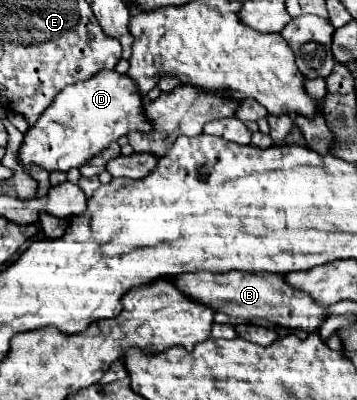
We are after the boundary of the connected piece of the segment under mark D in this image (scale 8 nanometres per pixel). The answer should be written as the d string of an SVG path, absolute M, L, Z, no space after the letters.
M102 70L86 82L70 84L54 98L50 108L46 108L24 136L18 158L22 164L38 164L48 172L68 172L70 168L78 168L120 136L134 130L150 132L152 124L146 120L142 108L142 94L134 80L116 70Z

